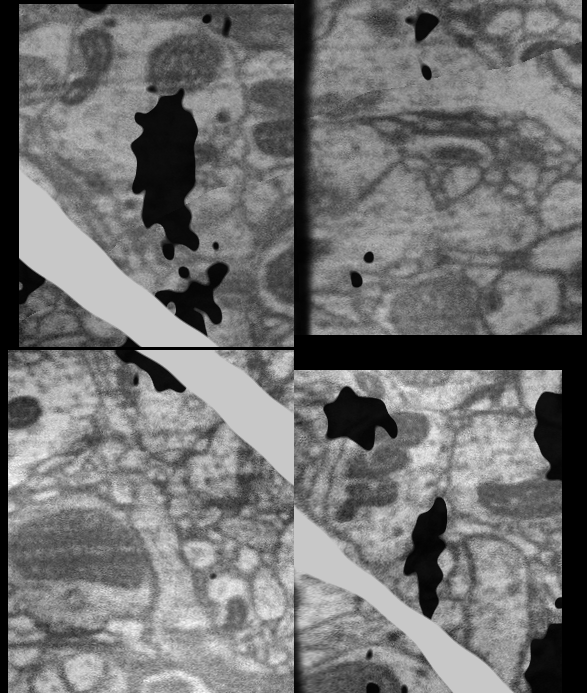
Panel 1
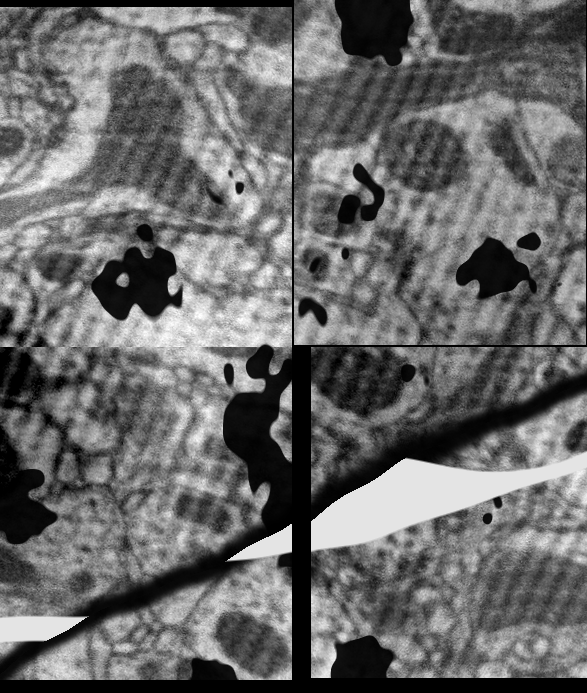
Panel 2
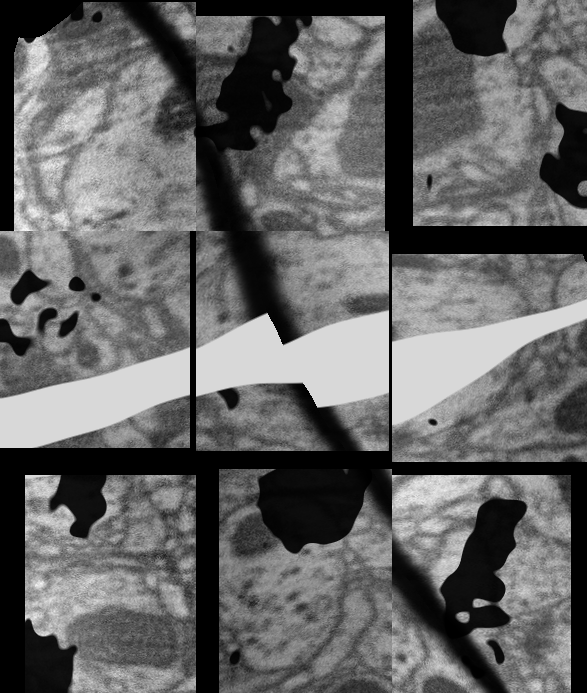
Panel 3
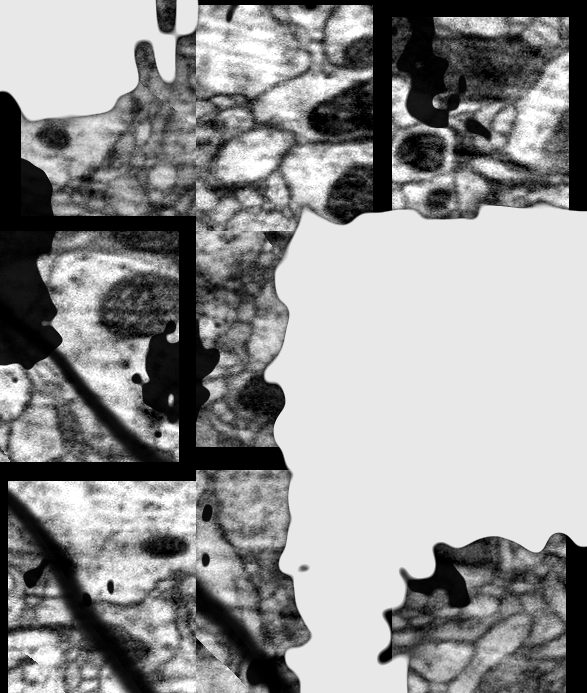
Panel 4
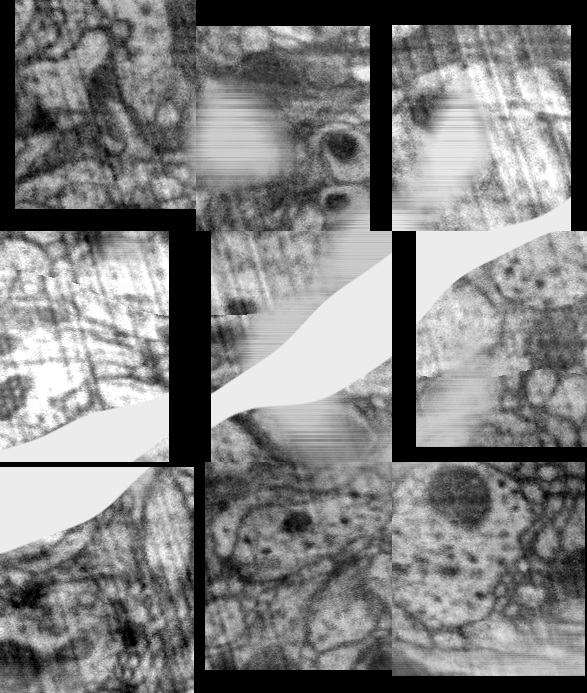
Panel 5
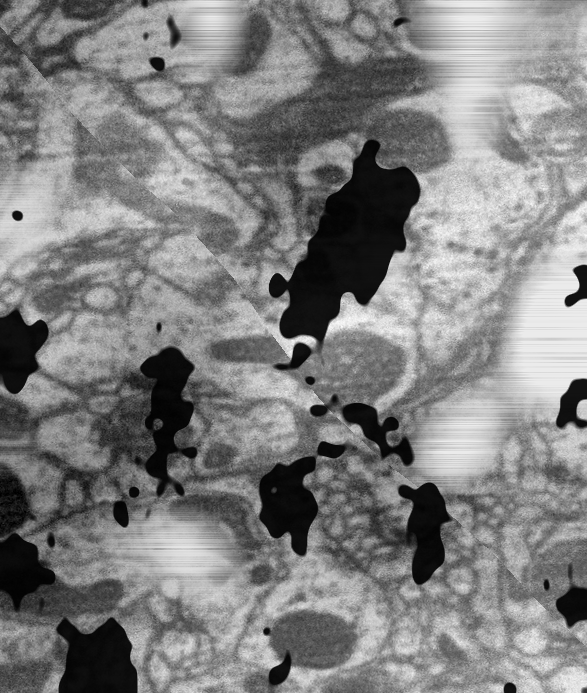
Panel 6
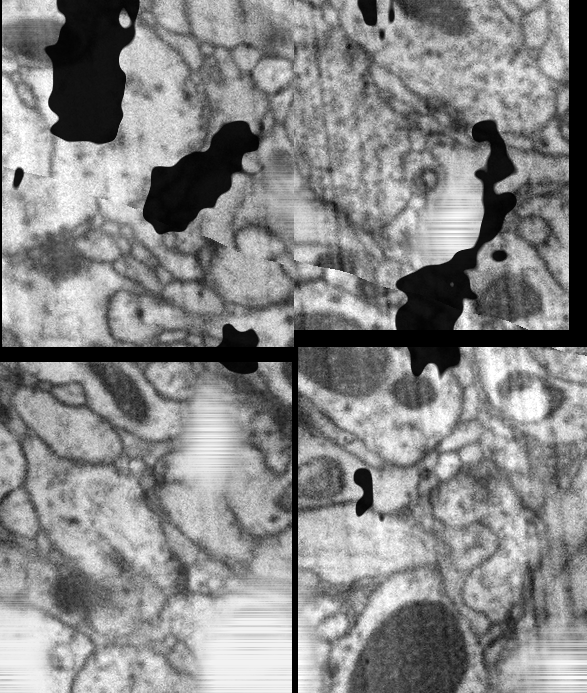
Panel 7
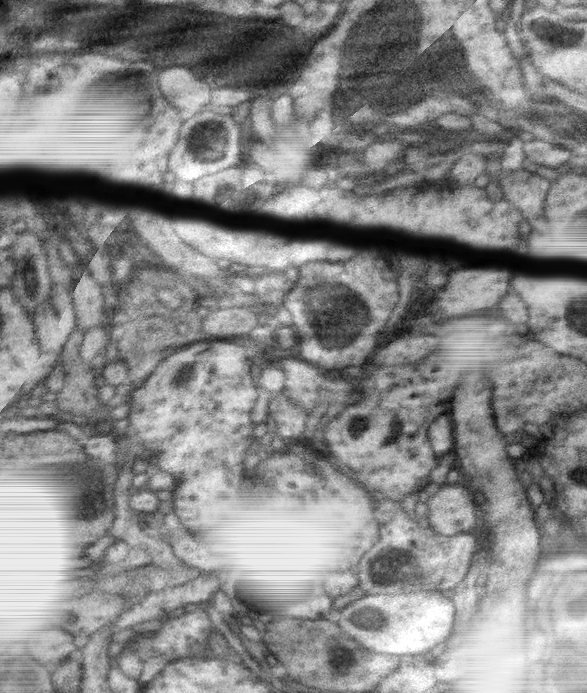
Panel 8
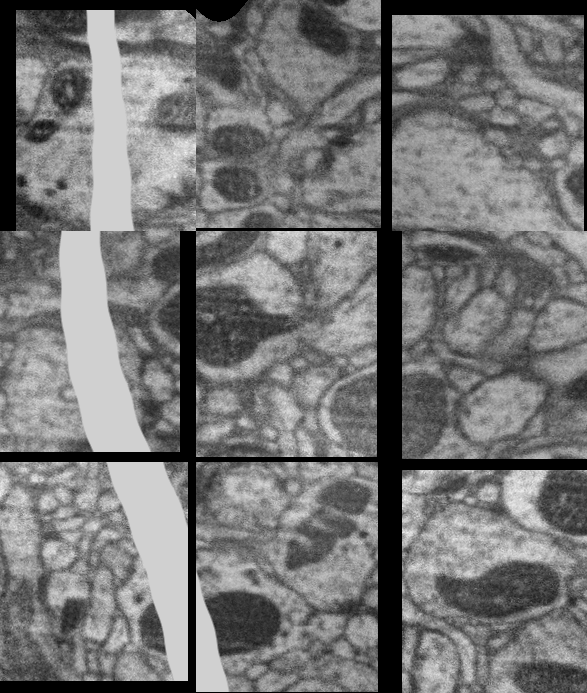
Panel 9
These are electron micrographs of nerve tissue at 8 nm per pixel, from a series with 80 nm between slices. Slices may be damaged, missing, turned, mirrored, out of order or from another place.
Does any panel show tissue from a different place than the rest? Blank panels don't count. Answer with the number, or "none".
7

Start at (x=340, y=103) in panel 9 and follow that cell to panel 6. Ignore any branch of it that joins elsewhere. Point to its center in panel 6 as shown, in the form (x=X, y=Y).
(x=185, y=113)

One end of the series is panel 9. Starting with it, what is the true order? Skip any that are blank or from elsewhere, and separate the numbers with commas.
9, 1, 6, 2, 4, 8, 3, 5

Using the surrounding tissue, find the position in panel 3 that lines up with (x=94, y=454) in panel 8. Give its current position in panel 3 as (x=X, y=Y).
(x=169, y=601)

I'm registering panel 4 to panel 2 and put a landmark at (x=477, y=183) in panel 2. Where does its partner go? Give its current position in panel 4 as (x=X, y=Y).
(x=87, y=328)

